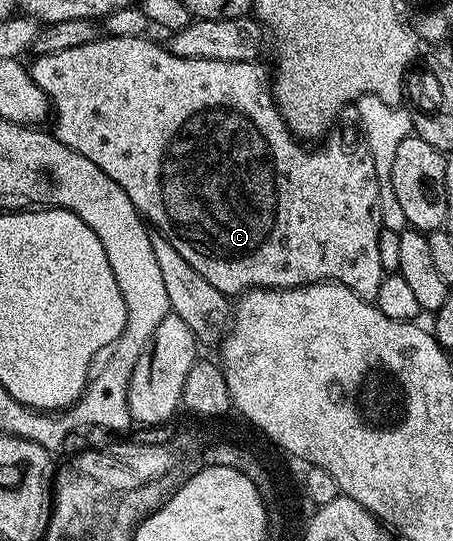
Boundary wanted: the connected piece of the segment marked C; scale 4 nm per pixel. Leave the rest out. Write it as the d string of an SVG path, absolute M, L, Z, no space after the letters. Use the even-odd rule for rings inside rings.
M108 35L98 36L97 40L91 43L83 43L83 47L67 47L67 51L55 51L54 53L42 53L34 56L33 65L28 66L29 74L35 79L35 83L46 93L51 102L51 132L54 137L67 147L71 147L71 151L75 151L79 155L83 155L83 159L91 159L91 163L95 163L95 167L99 167L103 172L115 179L115 183L119 183L119 187L123 187L123 191L127 195L127 199L131 199L131 203L137 208L142 218L160 236L167 239L167 243L171 243L171 247L175 247L175 251L179 251L179 255L183 255L183 259L187 259L187 263L191 263L191 267L195 267L195 271L199 271L199 275L203 275L203 279L207 279L207 283L211 283L211 287L215 287L220 293L226 295L240 295L248 293L251 289L296 289L298 285L316 285L318 281L331 281L339 285L346 285L351 291L355 291L355 295L359 295L364 301L376 302L379 295L379 283L383 283L383 279L387 275L383 263L379 263L379 235L383 228L381 223L381 208L379 207L379 179L375 175L375 159L371 159L371 151L369 144L365 141L365 135L361 132L356 124L341 125L329 130L327 136L320 142L318 149L308 149L308 144L302 143L298 138L293 136L293 132L289 130L289 124L281 118L281 112L277 110L276 100L271 92L271 73L261 66L257 61L216 61L215 59L185 59L179 55L172 53L164 44L156 45L155 42L149 41L148 36L144 37L111 37Z

